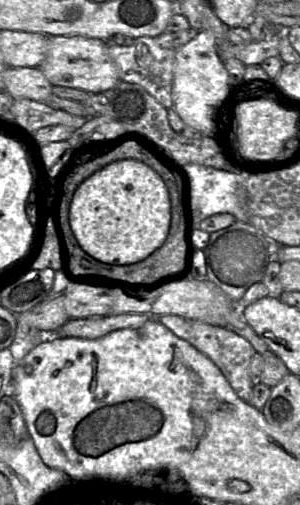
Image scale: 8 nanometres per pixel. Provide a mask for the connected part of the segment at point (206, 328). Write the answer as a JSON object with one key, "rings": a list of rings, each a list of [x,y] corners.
{"rings":[[[166,314],[154,318],[157,318],[160,323],[169,328],[176,336],[187,341],[206,355],[218,367],[236,395],[246,402],[250,401],[254,385],[250,380],[249,366],[251,358],[256,351],[246,338],[227,328],[175,314]]]}

